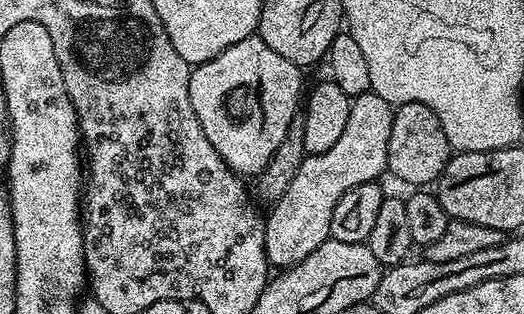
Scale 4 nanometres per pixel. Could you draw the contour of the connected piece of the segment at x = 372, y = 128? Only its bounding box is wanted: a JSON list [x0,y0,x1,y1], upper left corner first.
[264,90,394,270]

